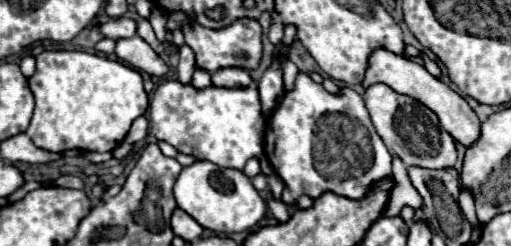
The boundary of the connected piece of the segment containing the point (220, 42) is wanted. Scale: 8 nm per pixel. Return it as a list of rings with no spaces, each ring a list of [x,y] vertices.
[[[239,19],[233,25],[213,31],[205,29],[197,23],[185,23],[185,43],[193,49],[195,53],[195,67],[203,69],[207,73],[213,73],[215,69],[225,69],[225,67],[241,67],[247,71],[257,69],[261,55],[263,55],[263,43],[261,43],[261,25],[255,19]]]

